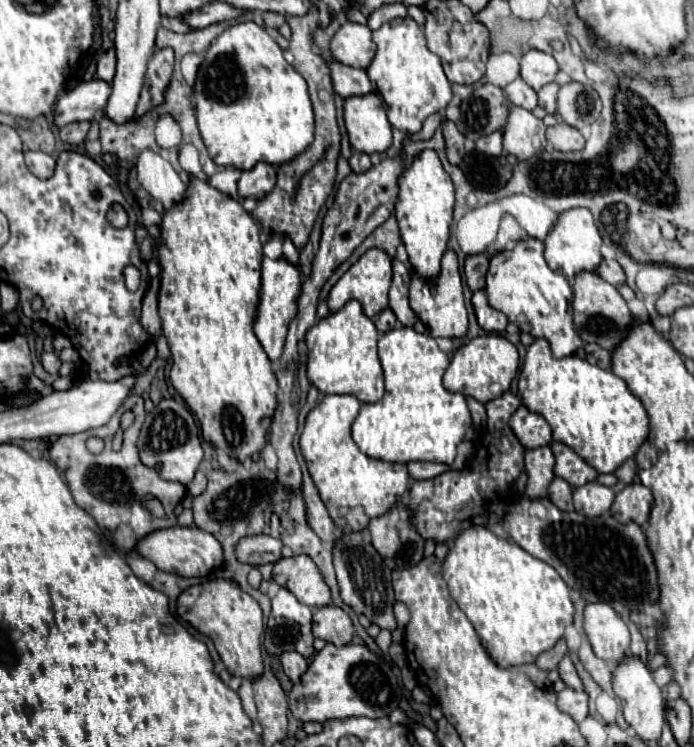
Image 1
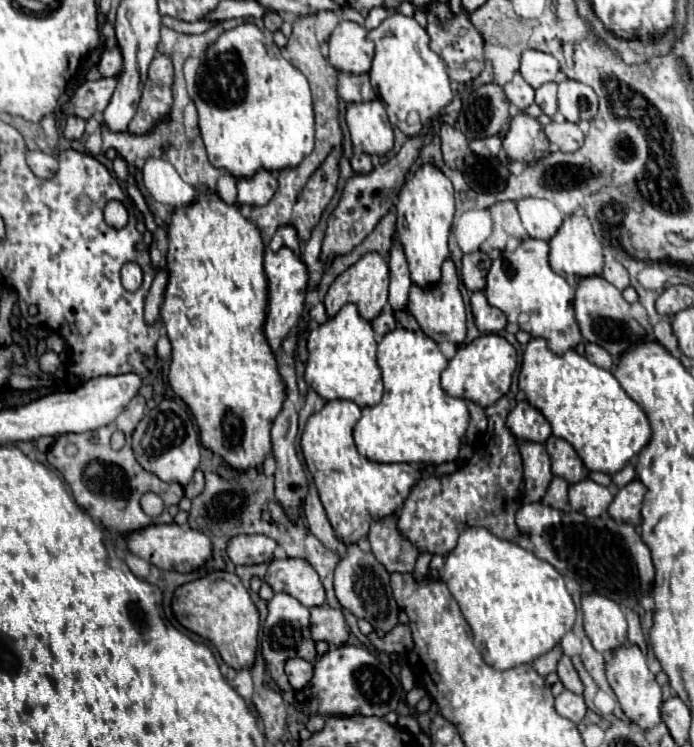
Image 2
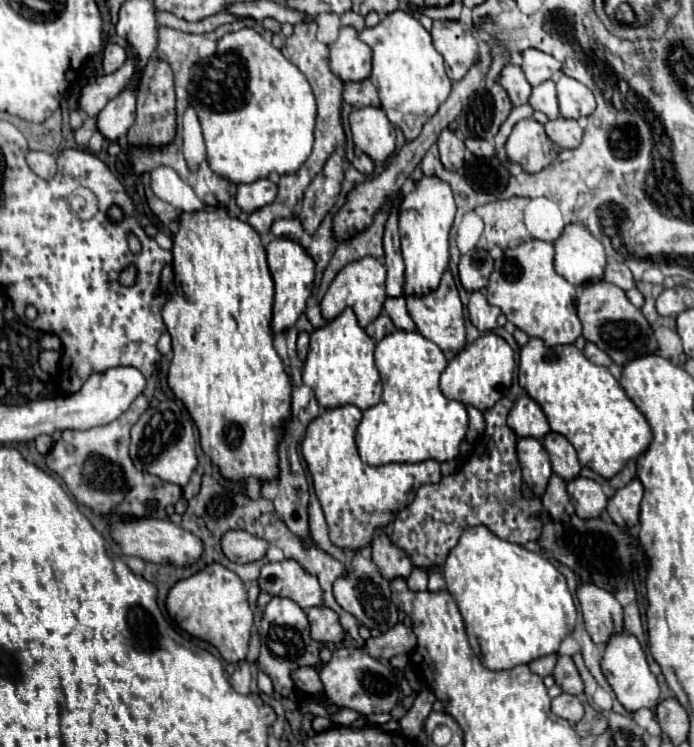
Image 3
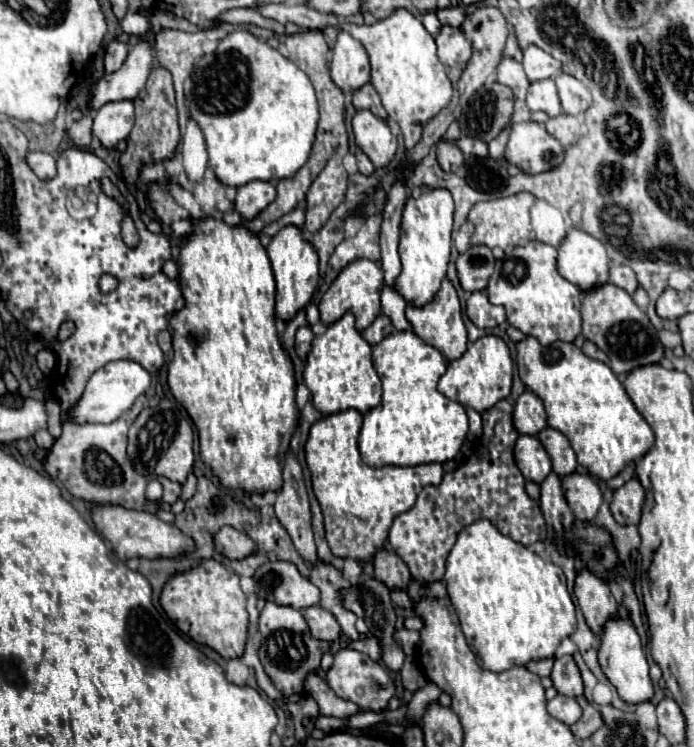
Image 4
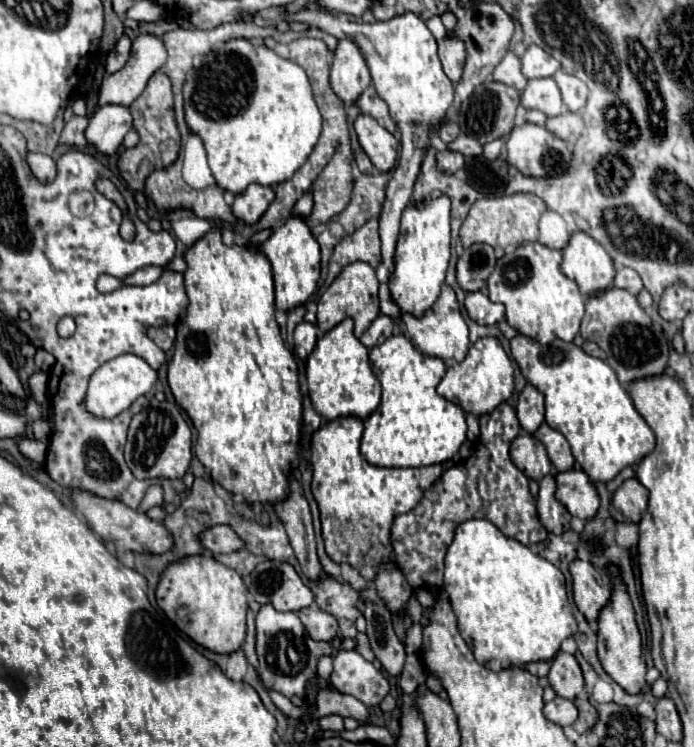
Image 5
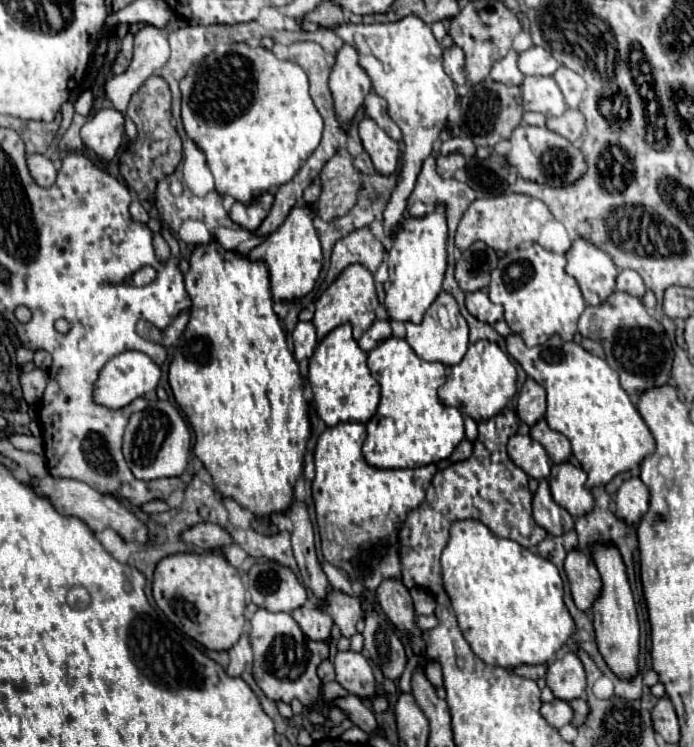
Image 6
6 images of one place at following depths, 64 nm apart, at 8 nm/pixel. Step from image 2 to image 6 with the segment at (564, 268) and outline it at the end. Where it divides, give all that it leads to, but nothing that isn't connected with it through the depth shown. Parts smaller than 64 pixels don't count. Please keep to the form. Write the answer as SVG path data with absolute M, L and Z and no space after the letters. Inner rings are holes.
M576 238L566 252L566 272L576 278L588 304L602 304L616 290L618 268L612 258L586 238Z

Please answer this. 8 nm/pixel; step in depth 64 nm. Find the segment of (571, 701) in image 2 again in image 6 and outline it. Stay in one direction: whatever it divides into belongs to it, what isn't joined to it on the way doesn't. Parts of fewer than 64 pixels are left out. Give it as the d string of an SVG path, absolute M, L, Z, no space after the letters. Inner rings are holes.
M554 700L554 702L550 702L550 704L542 704L542 708L540 708L540 714L544 716L544 720L550 724L550 726L554 726L554 728L562 728L562 726L566 726L566 724L570 724L572 722L572 718L574 718L574 710L570 708L570 704L568 702L564 702L564 700Z

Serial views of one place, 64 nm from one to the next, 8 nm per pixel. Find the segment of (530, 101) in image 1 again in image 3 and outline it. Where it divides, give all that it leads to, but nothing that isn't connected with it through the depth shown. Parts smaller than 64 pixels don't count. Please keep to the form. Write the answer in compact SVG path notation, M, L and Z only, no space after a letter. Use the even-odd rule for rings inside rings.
M504 66L502 74L500 74L500 84L508 92L514 106L522 106L528 102L532 86L528 84L520 66Z

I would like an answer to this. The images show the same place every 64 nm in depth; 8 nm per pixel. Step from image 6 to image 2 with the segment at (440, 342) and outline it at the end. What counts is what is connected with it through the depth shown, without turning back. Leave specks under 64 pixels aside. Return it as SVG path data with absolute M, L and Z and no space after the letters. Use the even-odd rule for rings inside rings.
M448 258L442 264L442 278L440 282L432 284L432 286L418 286L412 284L410 288L410 298L408 298L408 312L418 320L422 332L426 336L430 336L436 342L452 342L452 344L460 344L466 338L466 308L462 302L462 294L458 288L458 272L456 266L452 262L452 258Z

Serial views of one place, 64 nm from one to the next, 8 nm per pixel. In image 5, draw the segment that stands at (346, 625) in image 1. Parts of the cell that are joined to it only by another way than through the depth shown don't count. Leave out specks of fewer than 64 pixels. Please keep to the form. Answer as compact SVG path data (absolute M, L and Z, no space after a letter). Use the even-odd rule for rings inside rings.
M316 604L298 610L298 618L302 620L302 624L308 630L308 636L312 636L314 640L334 640L336 632L338 632L338 624L336 618L320 608L316 608Z

